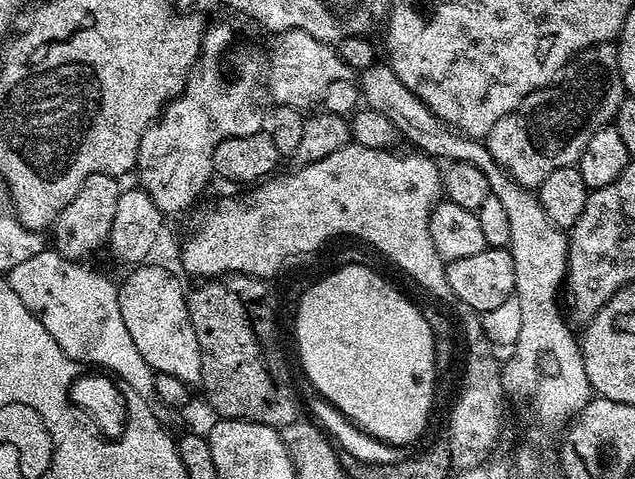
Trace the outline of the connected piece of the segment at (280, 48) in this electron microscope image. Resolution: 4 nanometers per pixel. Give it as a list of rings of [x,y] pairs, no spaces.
[[[288,30],[281,33],[278,45],[270,52],[270,60],[268,56],[268,96],[275,105],[283,104],[284,106],[292,106],[299,110],[310,110],[315,106],[321,105],[324,94],[328,91],[328,86],[332,86],[332,82],[344,82],[345,80],[354,80],[356,76],[355,69],[349,68],[342,57],[339,56],[337,47],[325,44],[323,40],[312,38],[312,34],[304,34],[304,30]]]

